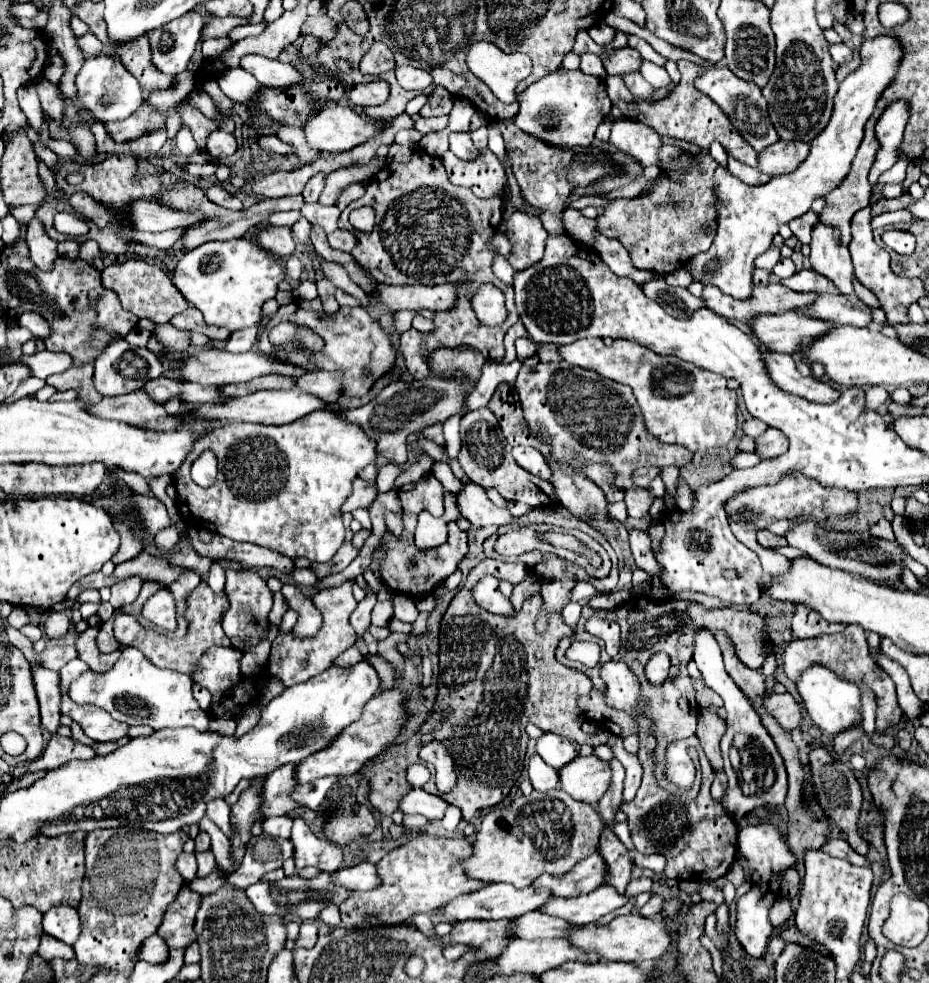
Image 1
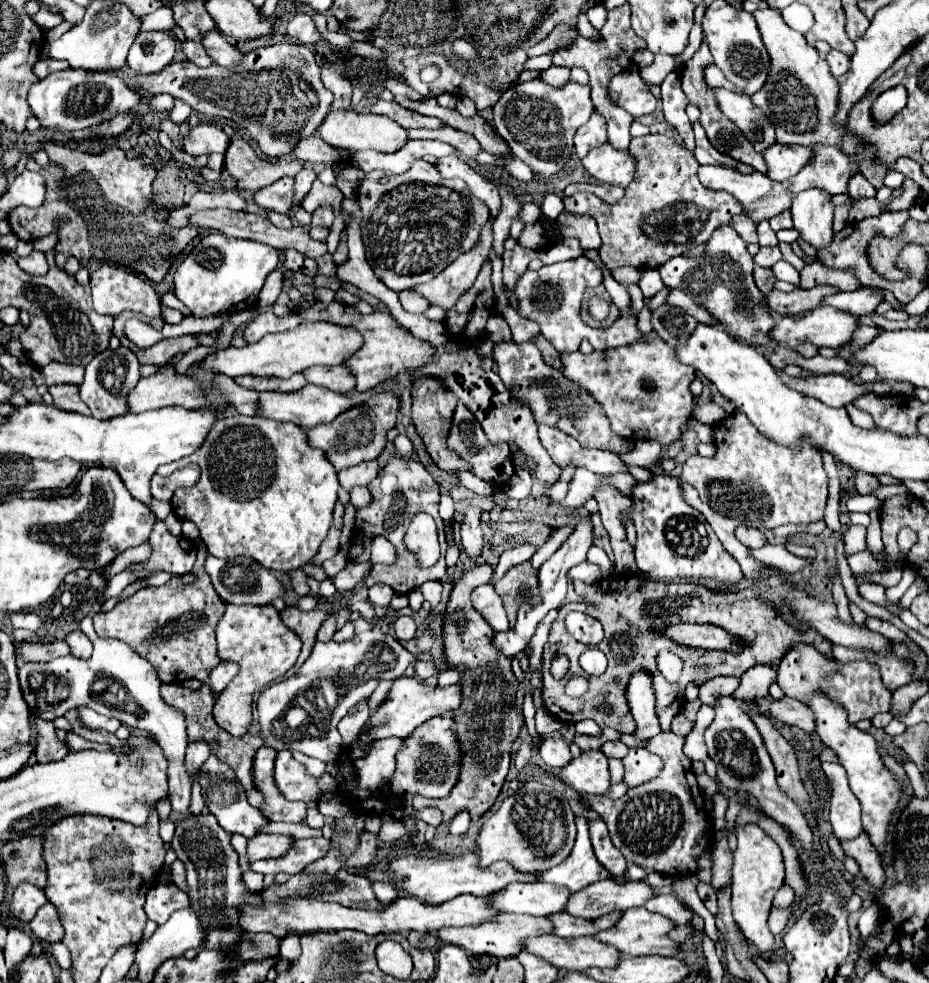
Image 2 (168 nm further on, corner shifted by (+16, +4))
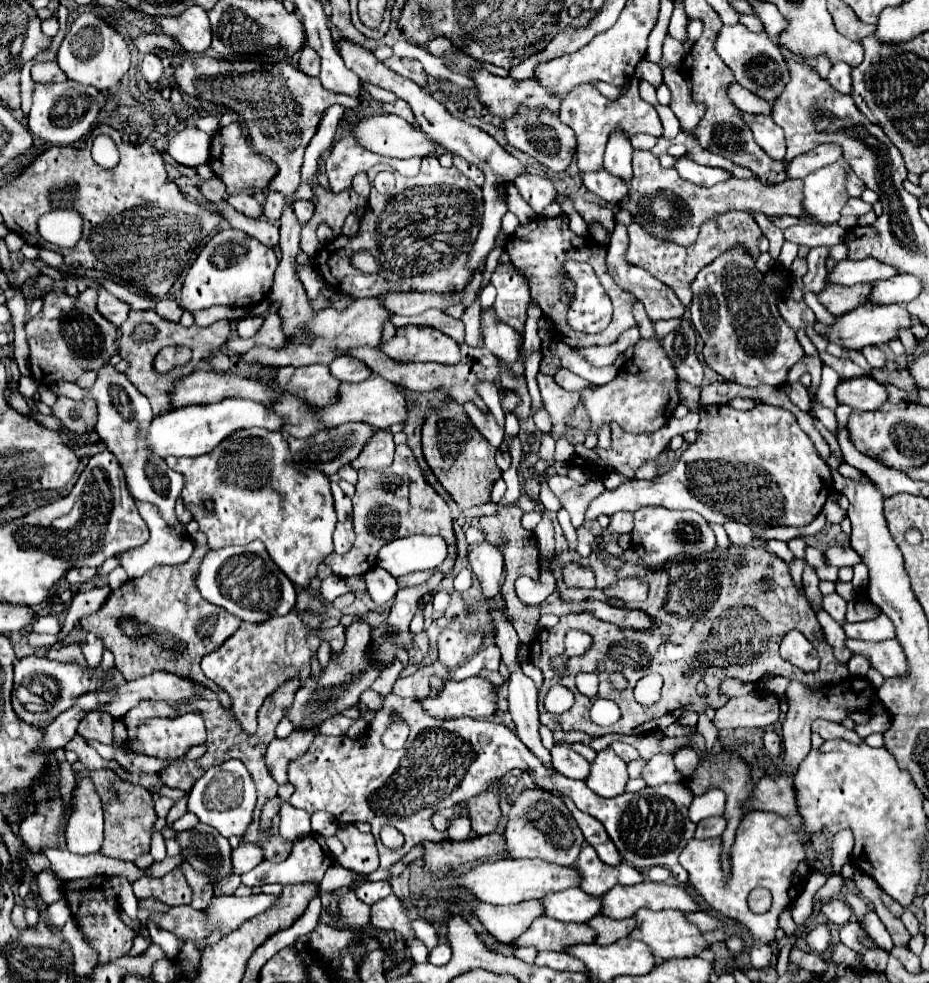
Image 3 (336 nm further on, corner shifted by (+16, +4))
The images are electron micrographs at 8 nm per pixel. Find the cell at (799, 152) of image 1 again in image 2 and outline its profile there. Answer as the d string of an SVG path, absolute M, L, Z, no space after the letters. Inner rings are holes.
M774 143L774 147L768 147L762 151L762 157L768 167L768 177L774 181L784 181L792 175L796 175L812 157L810 147L800 145L780 145Z

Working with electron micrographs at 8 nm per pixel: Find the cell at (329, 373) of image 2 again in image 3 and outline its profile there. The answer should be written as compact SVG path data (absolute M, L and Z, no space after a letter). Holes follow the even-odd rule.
M350 355L344 357L336 357L330 363L330 371L336 379L340 381L348 381L348 383L360 383L364 379L368 379L372 375L372 371L368 371L368 365L360 359L354 359Z

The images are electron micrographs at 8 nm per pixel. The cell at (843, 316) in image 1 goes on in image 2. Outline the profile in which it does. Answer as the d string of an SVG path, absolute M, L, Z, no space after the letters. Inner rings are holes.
M862 287L862 289L856 289L856 291L830 295L828 299L824 299L822 305L830 305L830 307L842 309L842 311L854 315L854 317L860 317L860 315L874 313L874 309L880 301L882 301L882 297L876 291Z

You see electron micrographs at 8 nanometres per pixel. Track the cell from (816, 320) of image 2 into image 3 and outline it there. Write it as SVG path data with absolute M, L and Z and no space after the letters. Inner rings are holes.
M862 305L856 307L854 311L840 315L838 321L832 327L826 327L822 323L816 323L814 329L824 335L828 341L844 347L844 349L862 349L866 345L882 345L882 343L890 343L892 339L898 339L900 329L910 329L912 327L912 319L910 313L906 311L904 305Z

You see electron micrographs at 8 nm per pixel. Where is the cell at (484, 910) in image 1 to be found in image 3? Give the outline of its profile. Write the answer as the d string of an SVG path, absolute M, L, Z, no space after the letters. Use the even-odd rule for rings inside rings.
M580 887L566 889L558 893L550 893L542 899L546 907L546 915L566 923L588 923L588 919L602 913L600 897L592 897L584 893Z

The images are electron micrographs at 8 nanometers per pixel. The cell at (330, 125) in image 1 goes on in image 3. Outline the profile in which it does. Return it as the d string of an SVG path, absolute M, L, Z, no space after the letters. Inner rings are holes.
M398 115L368 117L350 125L350 129L356 133L362 147L388 157L428 157L434 155L438 147L418 125L412 125Z

